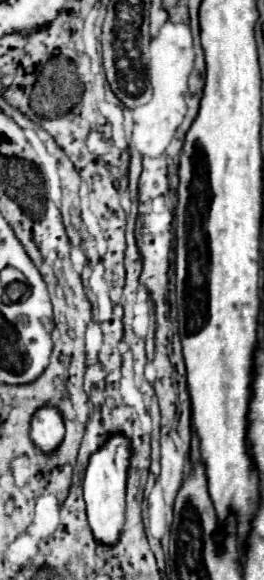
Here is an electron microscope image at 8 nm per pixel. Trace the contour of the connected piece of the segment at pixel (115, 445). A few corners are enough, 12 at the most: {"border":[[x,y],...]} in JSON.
{"border":[[110,434],[84,474],[88,524],[112,544],[124,524],[132,440]]}

